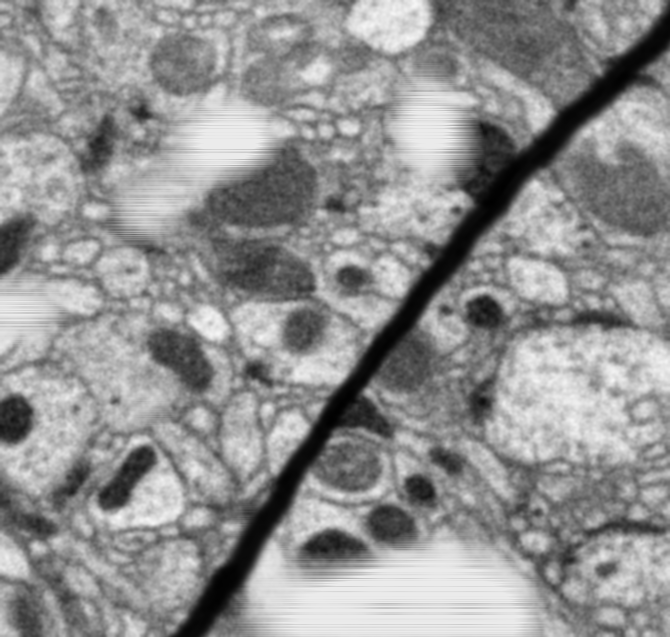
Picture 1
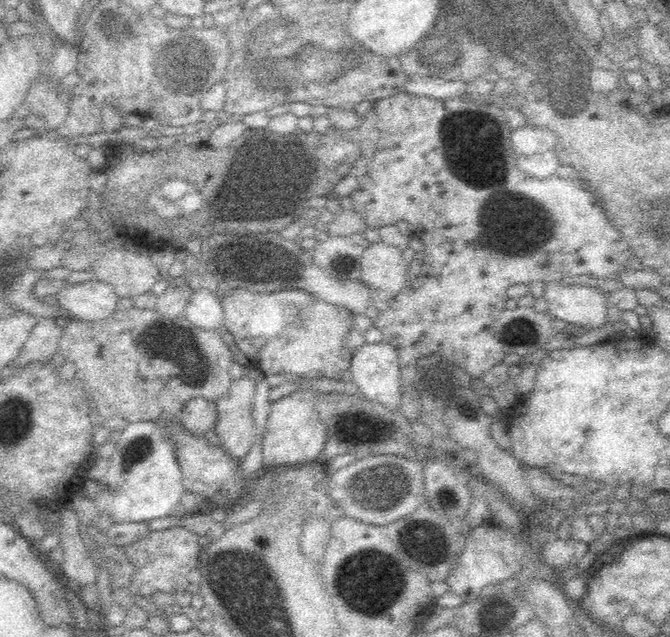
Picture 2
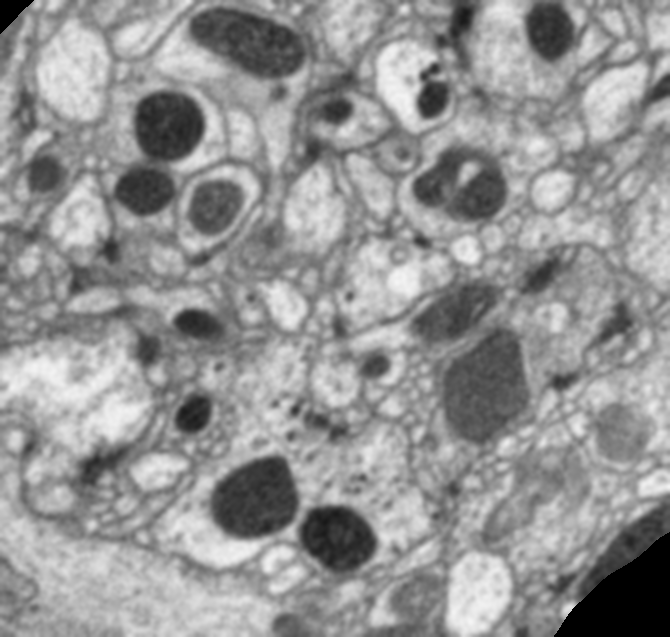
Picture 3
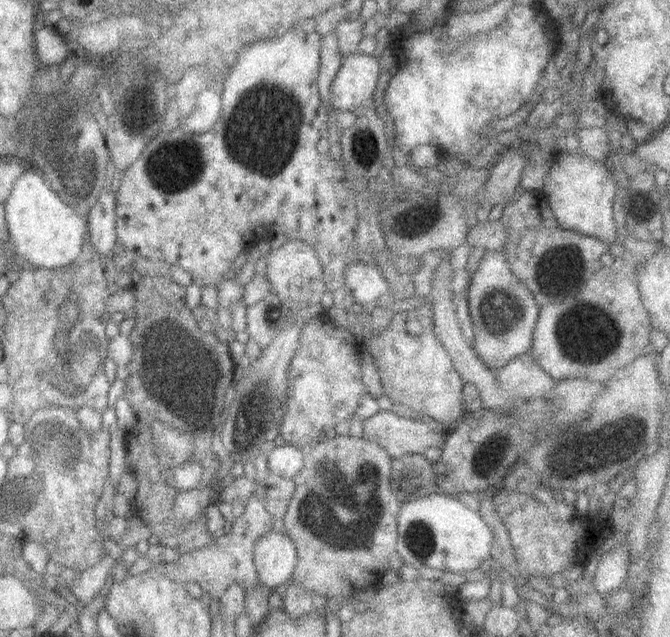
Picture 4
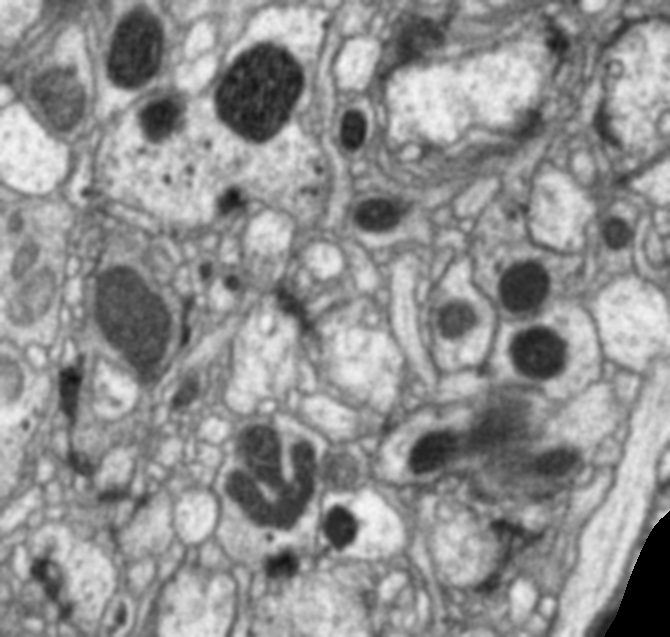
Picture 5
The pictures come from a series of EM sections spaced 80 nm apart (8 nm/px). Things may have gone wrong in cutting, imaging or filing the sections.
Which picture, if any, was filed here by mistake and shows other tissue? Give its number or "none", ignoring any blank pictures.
none

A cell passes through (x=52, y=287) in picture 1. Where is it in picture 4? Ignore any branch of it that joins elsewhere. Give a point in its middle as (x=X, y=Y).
(x=275, y=554)

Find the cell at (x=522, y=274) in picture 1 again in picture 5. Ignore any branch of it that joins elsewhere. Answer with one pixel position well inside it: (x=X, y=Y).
(x=359, y=57)

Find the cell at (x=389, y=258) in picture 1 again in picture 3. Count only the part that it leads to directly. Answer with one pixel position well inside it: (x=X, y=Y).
(x=334, y=379)

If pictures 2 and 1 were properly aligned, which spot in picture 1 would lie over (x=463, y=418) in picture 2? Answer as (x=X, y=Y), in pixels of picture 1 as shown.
(x=434, y=401)

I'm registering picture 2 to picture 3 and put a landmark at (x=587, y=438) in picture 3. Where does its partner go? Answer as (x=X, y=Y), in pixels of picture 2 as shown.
(x=215, y=80)

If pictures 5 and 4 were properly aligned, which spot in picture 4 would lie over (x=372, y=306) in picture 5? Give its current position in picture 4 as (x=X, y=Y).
(x=413, y=314)

